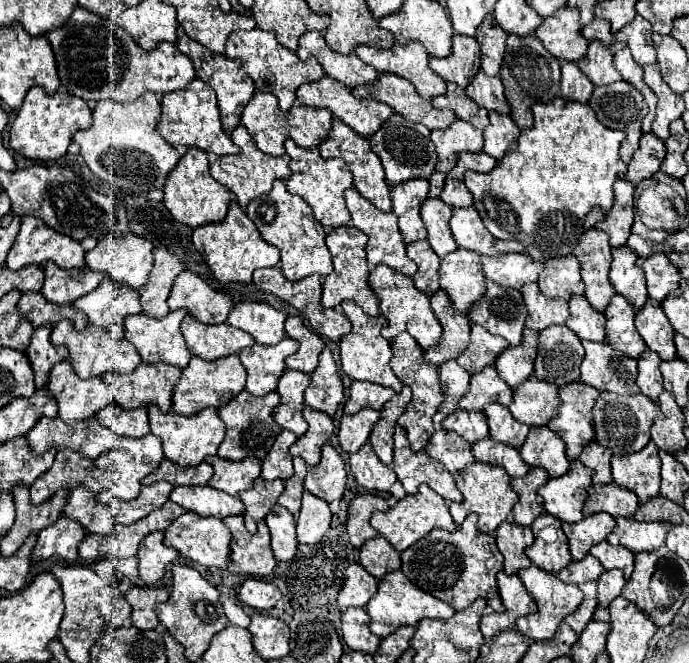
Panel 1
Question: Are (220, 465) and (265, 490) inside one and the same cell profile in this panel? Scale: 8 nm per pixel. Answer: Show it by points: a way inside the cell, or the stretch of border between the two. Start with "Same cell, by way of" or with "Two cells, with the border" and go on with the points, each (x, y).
Two cells, with the border (238, 496), (240, 492), (250, 489), (252, 487), (252, 484), (255, 482), (255, 479), (261, 476)

